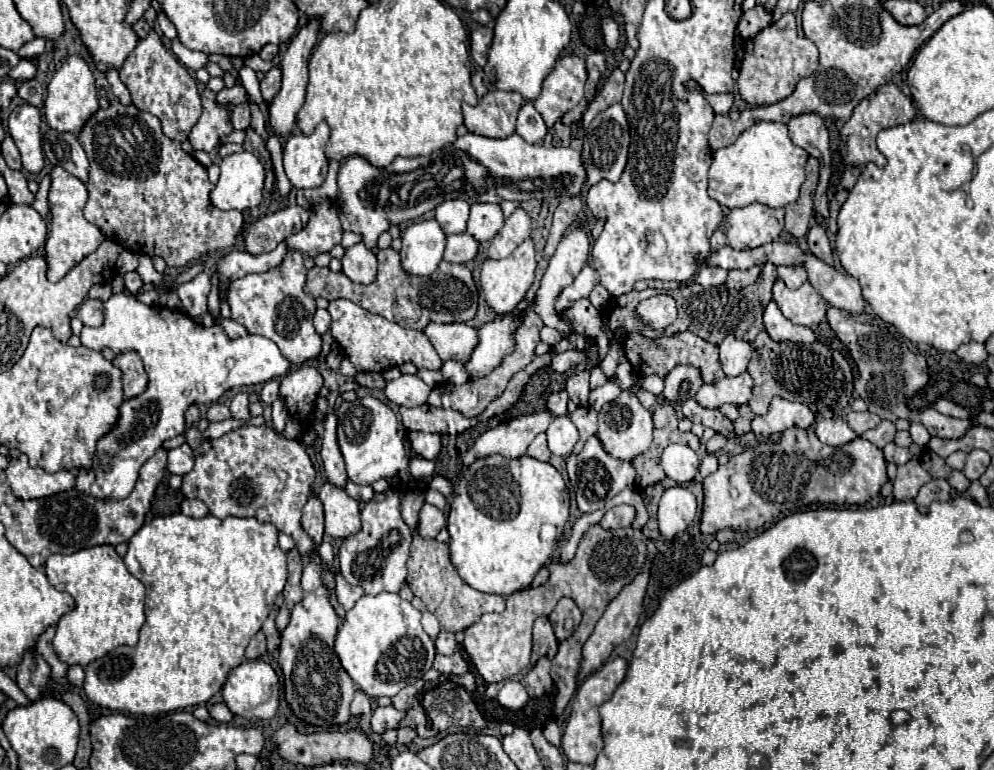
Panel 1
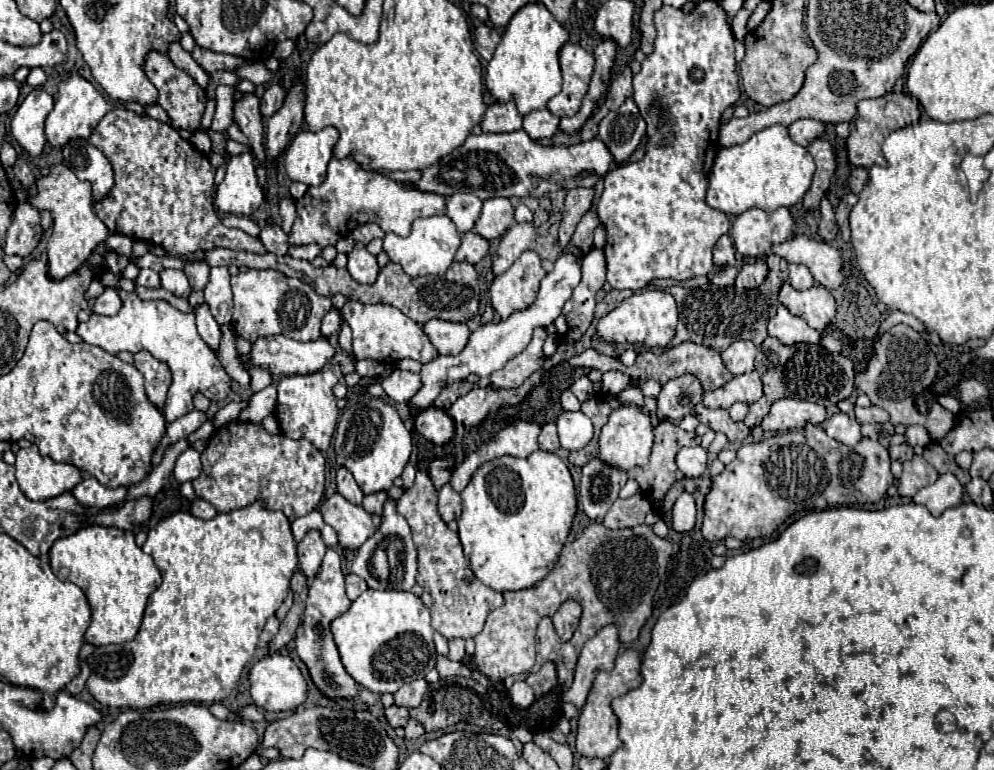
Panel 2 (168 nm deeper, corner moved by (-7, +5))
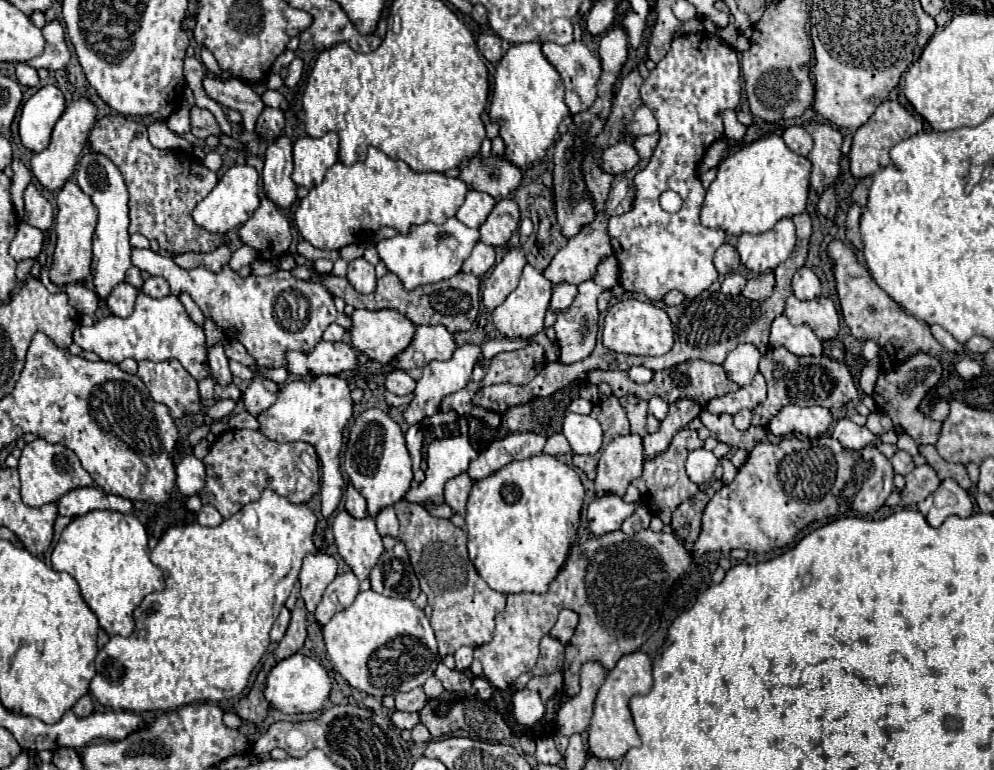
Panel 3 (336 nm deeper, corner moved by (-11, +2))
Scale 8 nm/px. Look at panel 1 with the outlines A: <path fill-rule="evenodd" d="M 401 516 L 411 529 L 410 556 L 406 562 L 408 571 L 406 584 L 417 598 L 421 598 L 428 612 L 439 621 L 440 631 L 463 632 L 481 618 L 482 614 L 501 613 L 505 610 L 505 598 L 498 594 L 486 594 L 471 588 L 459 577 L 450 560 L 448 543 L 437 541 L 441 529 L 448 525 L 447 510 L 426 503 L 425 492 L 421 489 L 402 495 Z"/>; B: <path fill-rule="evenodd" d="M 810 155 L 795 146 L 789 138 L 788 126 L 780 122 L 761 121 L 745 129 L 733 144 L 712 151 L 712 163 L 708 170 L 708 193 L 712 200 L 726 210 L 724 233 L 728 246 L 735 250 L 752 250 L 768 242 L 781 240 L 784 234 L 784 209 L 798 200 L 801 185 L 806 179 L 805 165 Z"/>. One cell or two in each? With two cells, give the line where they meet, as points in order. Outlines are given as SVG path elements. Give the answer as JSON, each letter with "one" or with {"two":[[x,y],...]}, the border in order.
{"A":{"two":[[425,502],[419,510],[416,529],[423,537],[435,539]]},"B":{"two":[[783,209],[754,202],[742,207],[726,210]]}}

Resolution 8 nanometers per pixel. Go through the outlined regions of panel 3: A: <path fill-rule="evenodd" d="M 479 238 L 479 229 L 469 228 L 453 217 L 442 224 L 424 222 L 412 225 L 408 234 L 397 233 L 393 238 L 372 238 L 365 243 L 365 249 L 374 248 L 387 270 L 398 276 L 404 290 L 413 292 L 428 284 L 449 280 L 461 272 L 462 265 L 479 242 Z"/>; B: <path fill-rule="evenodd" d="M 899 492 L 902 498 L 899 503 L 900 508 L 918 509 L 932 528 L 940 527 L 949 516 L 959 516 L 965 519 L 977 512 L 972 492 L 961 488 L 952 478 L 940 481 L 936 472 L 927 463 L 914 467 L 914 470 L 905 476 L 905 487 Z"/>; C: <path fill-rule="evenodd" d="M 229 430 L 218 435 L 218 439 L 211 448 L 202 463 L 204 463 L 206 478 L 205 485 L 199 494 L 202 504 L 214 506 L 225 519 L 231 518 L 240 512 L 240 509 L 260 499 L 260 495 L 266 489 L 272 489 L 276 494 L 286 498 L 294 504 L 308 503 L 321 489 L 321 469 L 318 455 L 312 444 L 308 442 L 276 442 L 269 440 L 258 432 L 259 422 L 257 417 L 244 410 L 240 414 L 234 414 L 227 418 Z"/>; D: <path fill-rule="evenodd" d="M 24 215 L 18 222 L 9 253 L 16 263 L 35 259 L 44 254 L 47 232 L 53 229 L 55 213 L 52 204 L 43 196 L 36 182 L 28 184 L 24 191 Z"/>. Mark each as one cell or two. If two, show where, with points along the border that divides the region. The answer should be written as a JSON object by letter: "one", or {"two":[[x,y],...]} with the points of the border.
{"A":"one","B":{"two":[[941,481],[928,495],[916,507]]},"C":{"two":[[229,429],[243,428],[257,429]]},"D":{"two":[[21,220],[34,225],[42,232],[45,238]]}}

